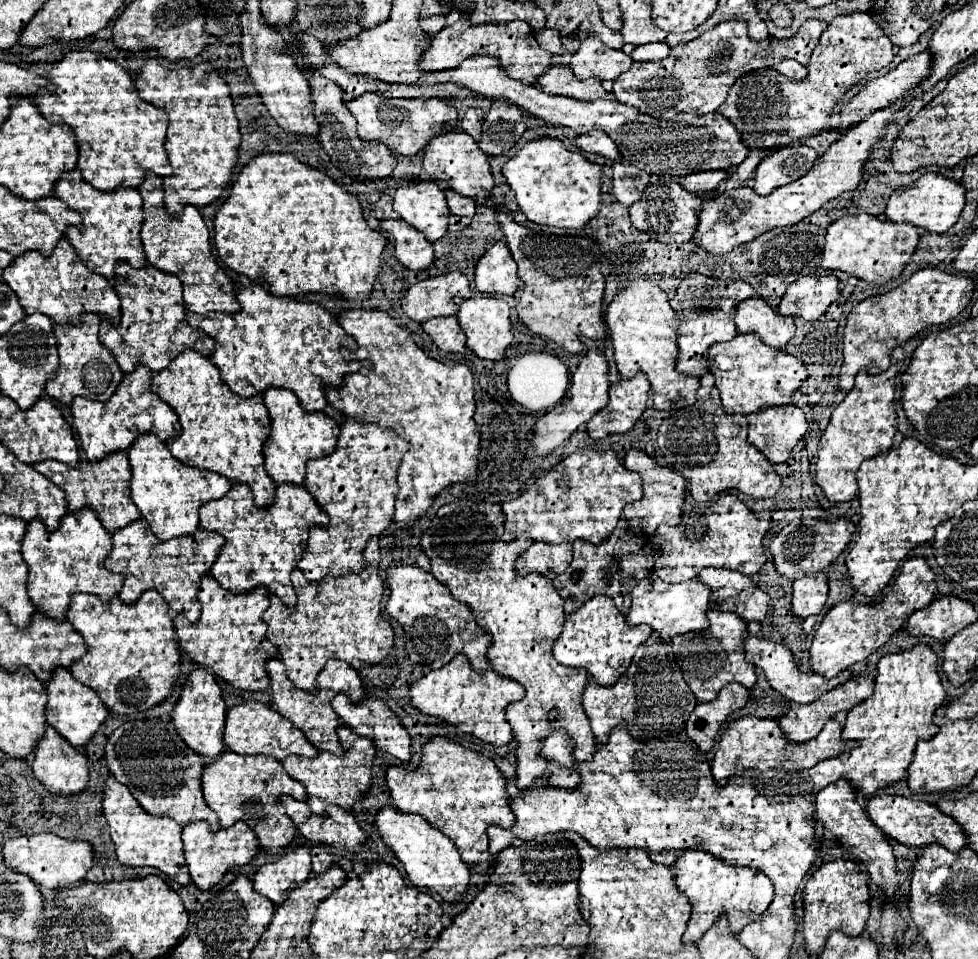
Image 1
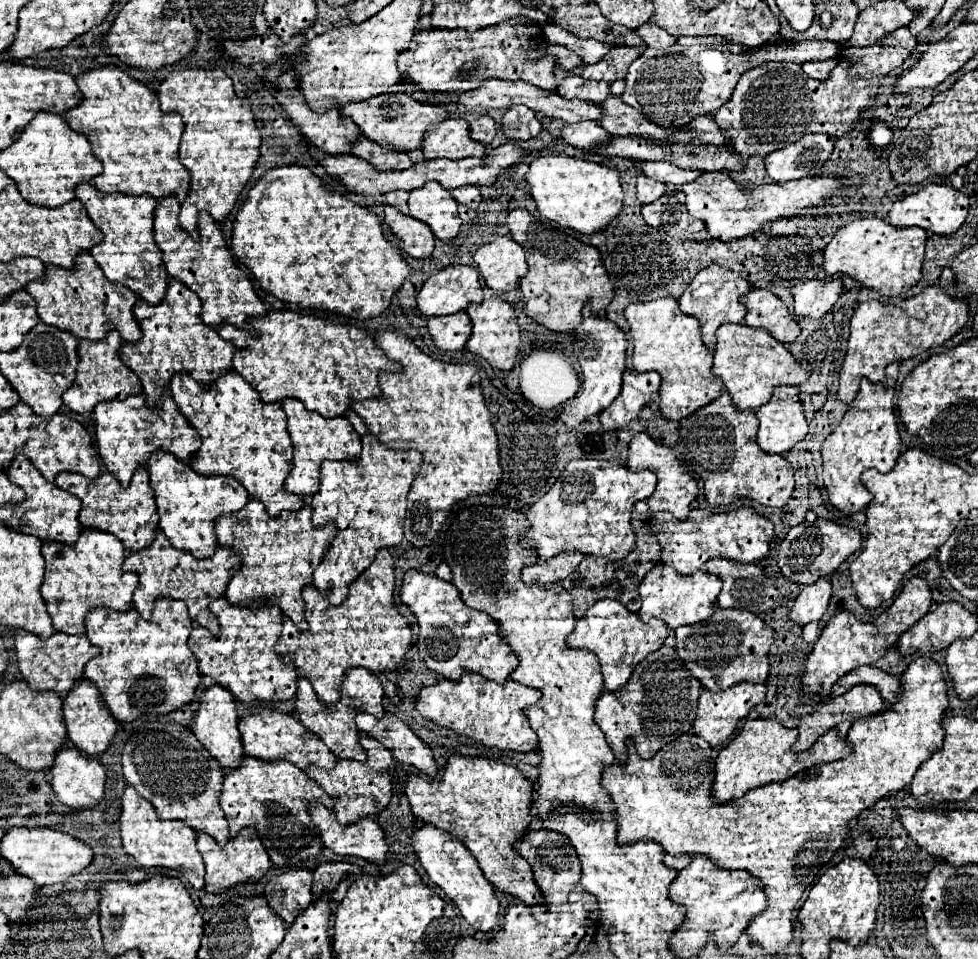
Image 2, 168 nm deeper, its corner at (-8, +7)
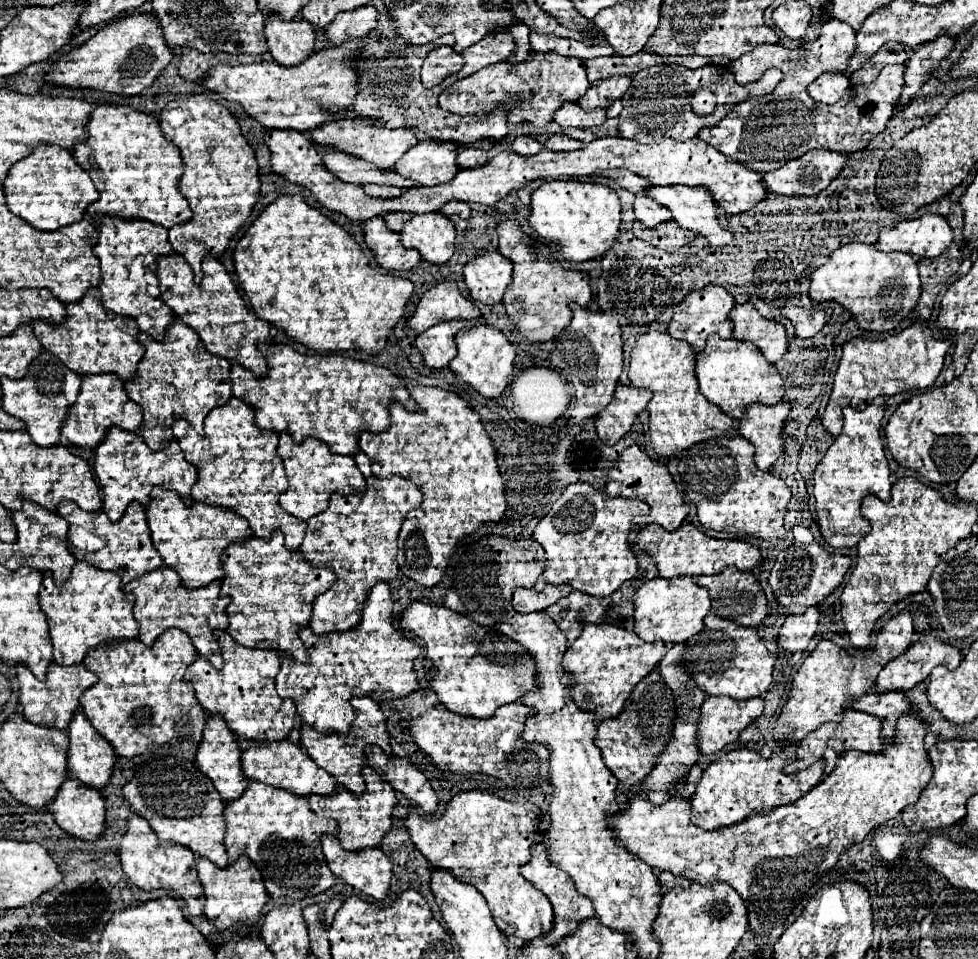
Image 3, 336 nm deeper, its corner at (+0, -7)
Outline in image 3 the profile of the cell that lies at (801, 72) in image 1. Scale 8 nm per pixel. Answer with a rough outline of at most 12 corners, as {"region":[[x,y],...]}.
{"region":[[824,73],[808,87],[814,101],[832,105],[850,81]]}

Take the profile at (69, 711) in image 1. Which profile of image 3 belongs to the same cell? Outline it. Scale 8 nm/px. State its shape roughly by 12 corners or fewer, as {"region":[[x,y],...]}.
{"region":[[82,709],[68,729],[68,773],[92,789],[110,783],[114,747]]}

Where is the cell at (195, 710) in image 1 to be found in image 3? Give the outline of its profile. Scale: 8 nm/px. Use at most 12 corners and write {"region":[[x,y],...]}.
{"region":[[208,717],[196,763],[224,799],[248,787],[236,735]]}

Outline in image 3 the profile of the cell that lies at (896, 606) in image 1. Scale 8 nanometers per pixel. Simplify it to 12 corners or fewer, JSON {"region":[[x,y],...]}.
{"region":[[912,615],[892,617],[854,657],[828,639],[804,659],[774,727],[796,743],[872,691],[914,643]]}

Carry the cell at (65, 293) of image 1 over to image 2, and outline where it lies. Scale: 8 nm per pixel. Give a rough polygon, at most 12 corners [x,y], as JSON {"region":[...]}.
{"region":[[88,251],[46,265],[26,291],[44,323],[80,339],[142,335],[132,289]]}

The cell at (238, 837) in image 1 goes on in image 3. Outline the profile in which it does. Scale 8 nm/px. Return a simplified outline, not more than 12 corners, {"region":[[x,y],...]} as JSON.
{"region":[[248,857],[198,859],[206,919],[256,925],[268,891]]}

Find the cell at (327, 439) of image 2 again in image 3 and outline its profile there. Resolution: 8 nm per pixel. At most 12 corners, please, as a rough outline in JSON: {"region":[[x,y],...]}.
{"region":[[280,433],[290,483],[280,507],[300,521],[322,513],[332,493],[364,493],[348,455],[318,439]]}

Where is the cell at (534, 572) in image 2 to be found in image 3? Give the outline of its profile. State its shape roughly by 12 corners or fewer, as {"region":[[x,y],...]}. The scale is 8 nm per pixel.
{"region":[[568,585],[544,591],[516,589],[512,605],[518,613],[542,611],[566,597]]}

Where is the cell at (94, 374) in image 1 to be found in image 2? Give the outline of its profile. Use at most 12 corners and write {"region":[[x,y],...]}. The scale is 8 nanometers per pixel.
{"region":[[116,329],[104,341],[78,341],[78,369],[64,405],[96,403],[142,393],[118,357]]}

